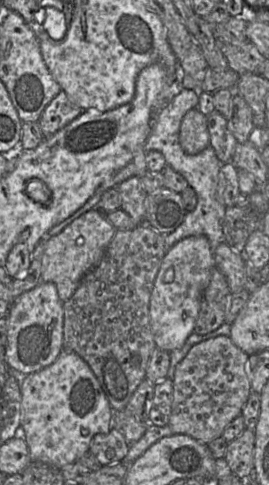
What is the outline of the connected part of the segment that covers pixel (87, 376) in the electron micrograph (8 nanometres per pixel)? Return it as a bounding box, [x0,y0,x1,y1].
[20,350,113,469]

